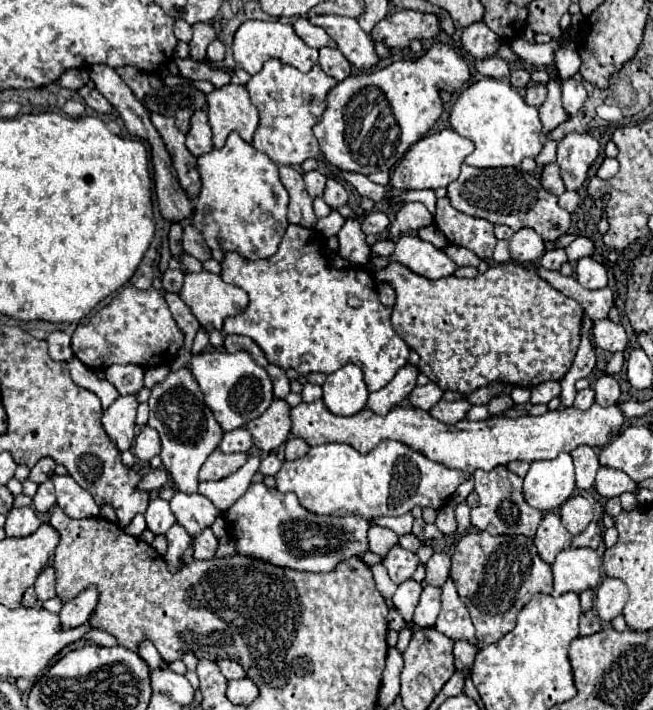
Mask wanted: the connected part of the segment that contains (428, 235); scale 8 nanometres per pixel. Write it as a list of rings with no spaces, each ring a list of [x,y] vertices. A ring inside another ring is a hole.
[[[434,224],[420,228],[420,230],[418,230],[418,236],[420,236],[422,240],[430,242],[430,244],[432,244],[432,246],[436,246],[436,248],[444,248],[444,246],[448,244],[448,242],[446,242],[446,238],[442,236],[442,232],[440,232]]]

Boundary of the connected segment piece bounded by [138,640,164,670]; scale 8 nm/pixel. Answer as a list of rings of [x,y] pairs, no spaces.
[[[144,640],[144,642],[140,644],[138,654],[148,662],[150,670],[162,670],[162,668],[164,668],[164,662],[162,662],[162,658],[160,658],[160,654],[158,654],[158,650],[154,648],[154,644],[152,644],[152,642]]]

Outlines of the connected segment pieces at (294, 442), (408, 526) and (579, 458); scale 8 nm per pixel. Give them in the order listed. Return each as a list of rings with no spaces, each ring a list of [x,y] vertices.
[[[290,436],[290,438],[286,440],[286,460],[302,458],[302,456],[306,456],[308,450],[310,450],[310,446],[308,446],[302,438],[294,438],[294,436]]]
[[[410,512],[402,514],[402,516],[380,516],[380,518],[376,520],[378,526],[390,528],[390,530],[394,530],[398,536],[410,534],[410,532],[412,532],[412,522],[414,522],[414,518],[412,518]]]
[[[578,446],[572,450],[572,460],[576,466],[576,486],[588,490],[594,486],[594,476],[600,466],[598,454],[590,446]]]

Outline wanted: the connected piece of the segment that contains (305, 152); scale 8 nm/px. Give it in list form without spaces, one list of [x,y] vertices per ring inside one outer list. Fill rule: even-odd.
[[[268,60],[264,68],[254,74],[246,90],[250,94],[250,102],[258,108],[260,122],[254,132],[254,146],[268,154],[272,162],[288,164],[288,166],[300,166],[304,172],[316,170],[318,162],[314,160],[320,154],[318,140],[312,132],[312,126],[322,118],[322,112],[326,110],[326,94],[338,84],[332,76],[328,76],[318,64],[310,72],[300,72],[294,66],[288,66],[280,60]]]

